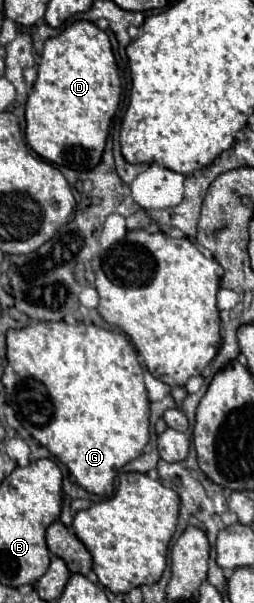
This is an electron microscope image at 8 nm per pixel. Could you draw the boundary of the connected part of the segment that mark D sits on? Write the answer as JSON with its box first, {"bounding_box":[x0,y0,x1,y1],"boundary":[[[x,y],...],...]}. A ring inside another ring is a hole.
{"bounding_box":[25,20,121,172],"boundary":[[[87,20],[73,22],[59,36],[53,36],[45,42],[41,62],[39,62],[39,74],[25,106],[27,144],[41,158],[57,166],[67,166],[77,172],[91,170],[99,164],[103,156],[111,118],[117,112],[119,98],[121,98],[121,80],[119,80],[109,36],[101,28],[97,28],[93,22],[87,22]]]}

